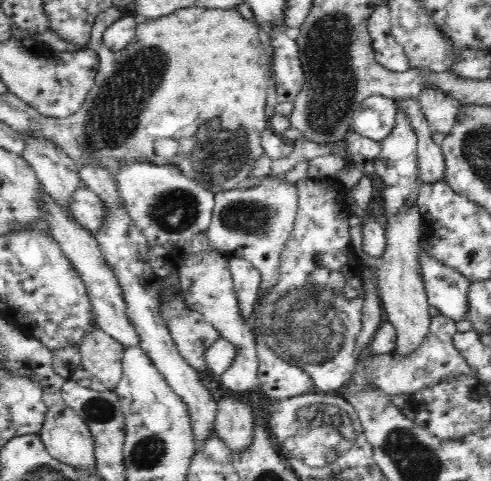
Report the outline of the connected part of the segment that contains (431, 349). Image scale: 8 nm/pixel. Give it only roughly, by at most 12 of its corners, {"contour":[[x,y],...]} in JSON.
{"contour":[[431,318],[406,357],[376,354],[370,382],[390,397],[473,376],[454,348],[455,321]]}

